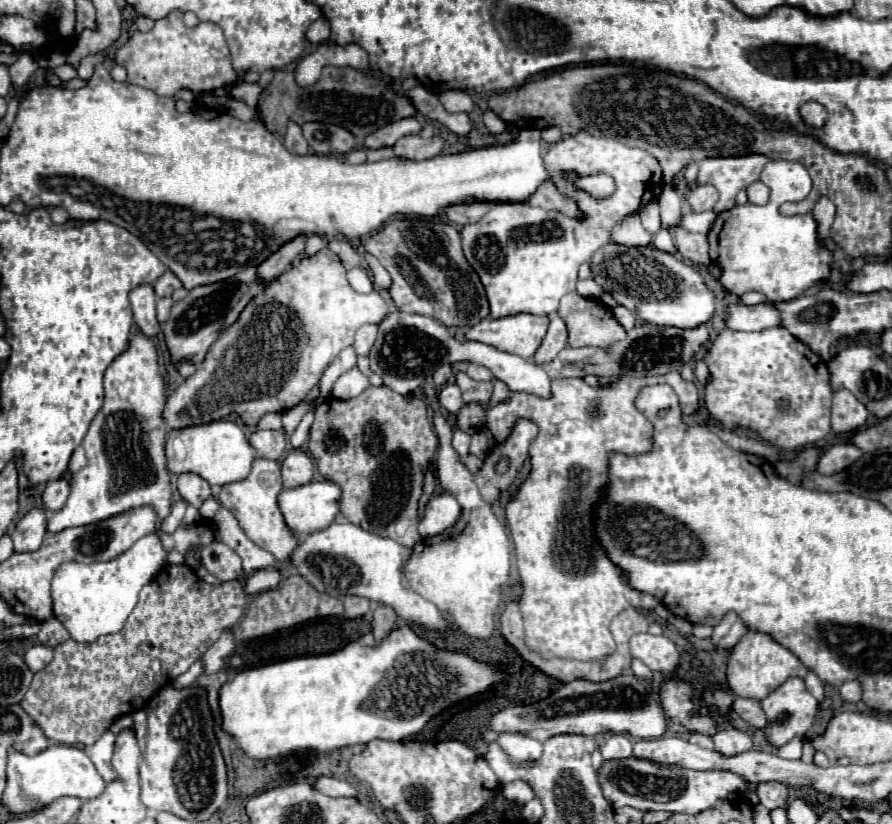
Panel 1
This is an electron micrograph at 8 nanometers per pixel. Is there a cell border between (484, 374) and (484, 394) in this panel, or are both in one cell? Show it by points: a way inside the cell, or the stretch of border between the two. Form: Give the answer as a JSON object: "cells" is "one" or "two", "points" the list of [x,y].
{"cells":"two","points":[[464,369],[466,373],[475,380],[493,381]]}

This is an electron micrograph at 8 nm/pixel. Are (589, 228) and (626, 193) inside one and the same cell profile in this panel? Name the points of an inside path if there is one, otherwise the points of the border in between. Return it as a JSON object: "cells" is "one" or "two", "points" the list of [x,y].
{"cells":"one","points":[[607,212]]}

